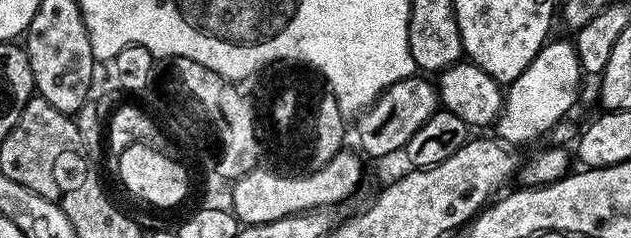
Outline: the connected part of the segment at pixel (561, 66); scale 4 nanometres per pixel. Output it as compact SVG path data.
M553 41L542 46L532 64L506 89L501 114L495 123L496 135L504 142L518 144L550 133L554 126L566 119L565 114L577 98L583 71L576 45L572 41Z

